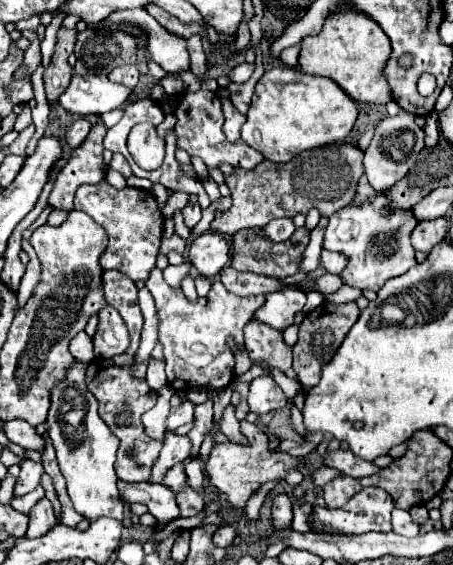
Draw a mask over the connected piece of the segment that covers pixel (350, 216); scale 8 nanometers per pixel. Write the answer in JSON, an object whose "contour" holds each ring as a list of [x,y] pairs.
{"contour":[[[387,193],[373,195],[361,205],[349,203],[331,215],[329,227],[325,229],[323,249],[337,251],[347,257],[347,265],[339,273],[345,285],[379,291],[387,279],[397,277],[417,265],[415,249],[409,241],[411,231],[417,227],[417,223],[419,221],[415,219],[413,211],[393,207]]]}

